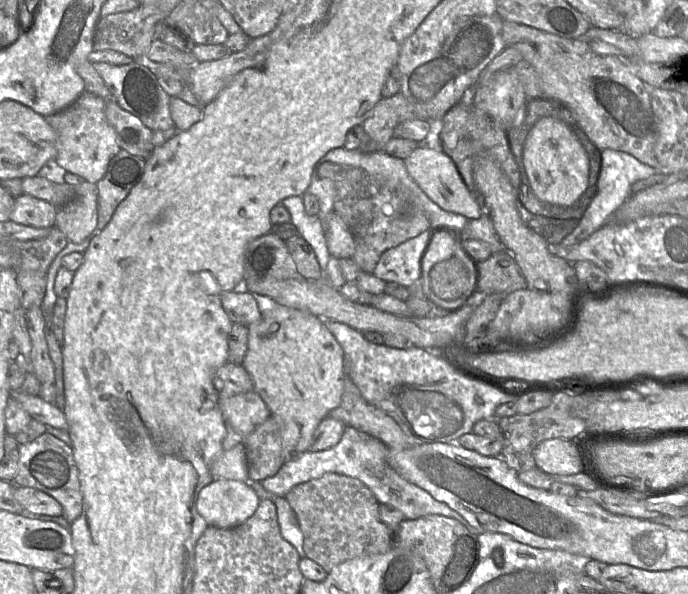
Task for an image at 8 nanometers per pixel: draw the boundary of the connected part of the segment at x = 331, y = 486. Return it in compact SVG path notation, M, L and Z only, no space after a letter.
M325 473L317 479L296 485L285 498L294 510L303 533L303 549L306 557L322 566L327 573L347 560L384 554L393 547L393 531L382 522L379 516L380 503L371 490L356 478L337 473Z

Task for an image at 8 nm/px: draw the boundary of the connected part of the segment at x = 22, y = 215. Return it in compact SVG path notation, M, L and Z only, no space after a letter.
M23 193L15 198L9 220L35 228L52 228L56 211L50 202Z

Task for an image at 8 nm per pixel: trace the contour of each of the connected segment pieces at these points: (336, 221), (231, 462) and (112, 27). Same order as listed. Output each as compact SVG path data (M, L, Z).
M335 212L328 217L325 236L332 257L337 259L352 258L355 251L354 237L348 225Z
M242 442L222 452L211 466L211 474L214 480L248 481L247 456Z
M153 5L107 15L100 18L95 29L93 49L114 50L133 58L148 51L154 40L155 26L169 15Z

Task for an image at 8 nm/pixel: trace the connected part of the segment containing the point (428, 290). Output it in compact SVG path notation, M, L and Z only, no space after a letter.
M436 232L421 259L422 290L433 303L439 307L436 310L452 310L460 307L470 296L475 282L475 269L472 262L466 256L460 244L456 244L452 237L445 232Z

